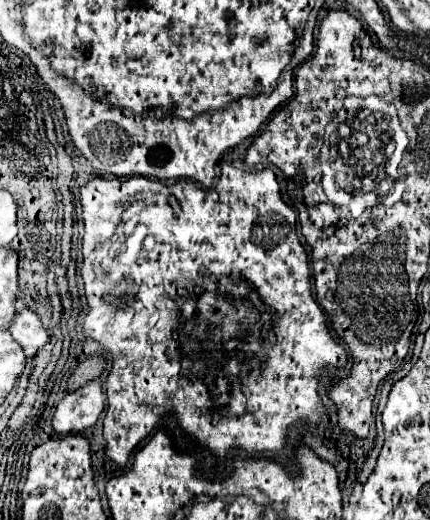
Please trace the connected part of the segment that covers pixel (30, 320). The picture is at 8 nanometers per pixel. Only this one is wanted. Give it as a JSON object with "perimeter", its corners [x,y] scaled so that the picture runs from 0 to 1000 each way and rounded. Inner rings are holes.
{"perimeter":[[[44,585],[40,600],[30,608],[21,638],[53,669],[91,673],[95,665],[109,662],[109,638],[95,627],[91,608],[77,596],[67,596],[63,588],[49,588],[49,585]]]}

